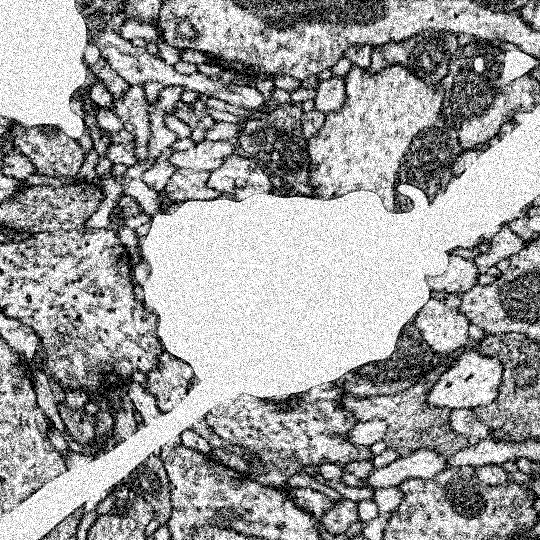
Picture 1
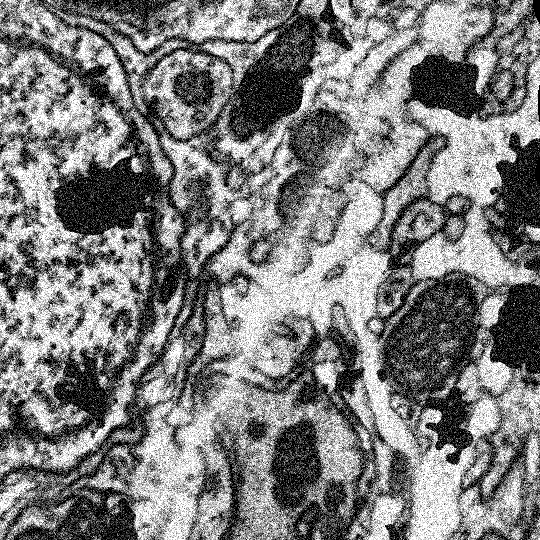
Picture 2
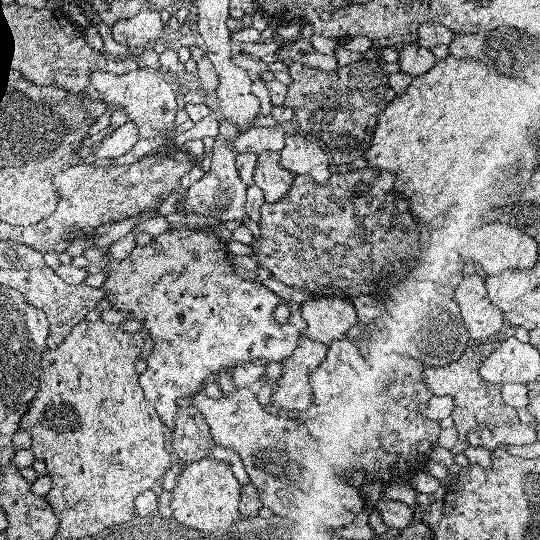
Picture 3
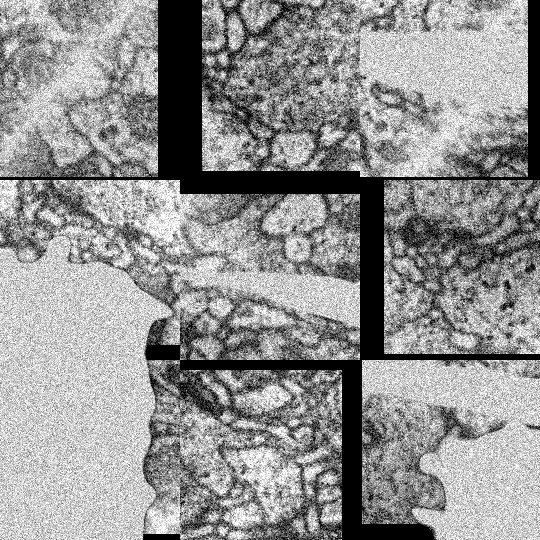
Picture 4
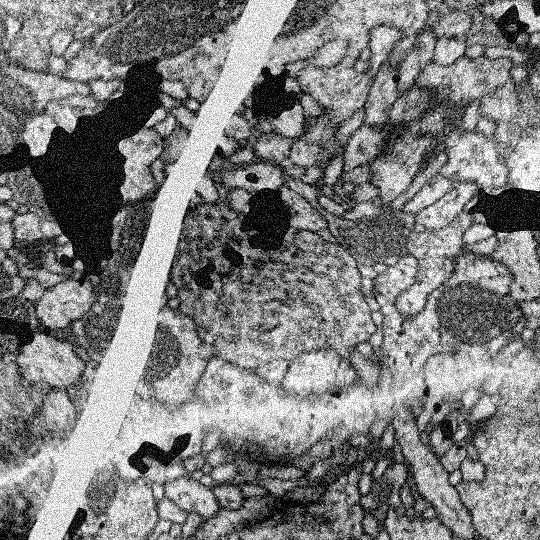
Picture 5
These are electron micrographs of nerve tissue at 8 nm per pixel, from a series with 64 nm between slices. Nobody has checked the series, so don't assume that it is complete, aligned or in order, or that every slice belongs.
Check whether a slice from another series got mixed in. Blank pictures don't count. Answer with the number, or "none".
2

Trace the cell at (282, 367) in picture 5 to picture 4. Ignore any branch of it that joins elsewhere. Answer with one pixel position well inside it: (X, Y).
(329, 134)

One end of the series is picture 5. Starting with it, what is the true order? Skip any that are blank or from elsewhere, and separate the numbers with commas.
5, 1, 4, 3

